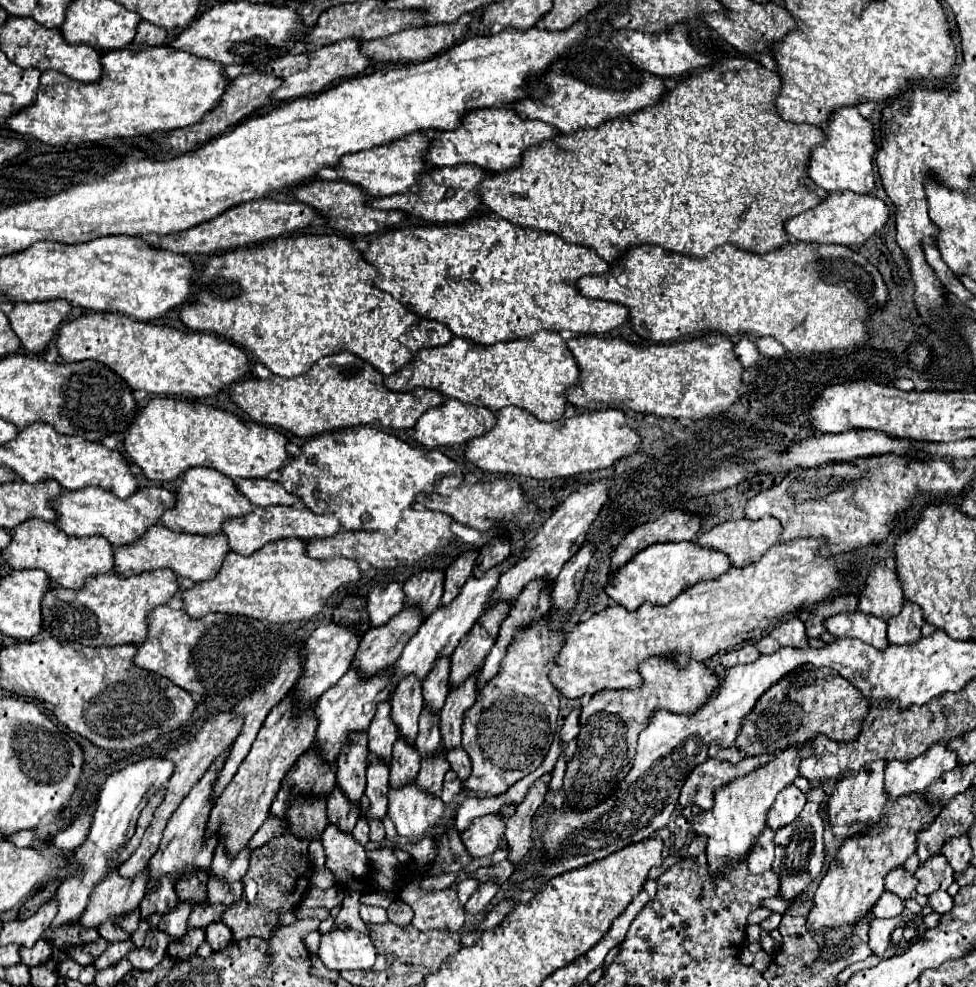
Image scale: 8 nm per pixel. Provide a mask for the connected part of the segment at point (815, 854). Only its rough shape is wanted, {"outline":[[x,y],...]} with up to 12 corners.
{"outline":[[823,787],[775,833],[777,897],[793,903],[821,873]]}

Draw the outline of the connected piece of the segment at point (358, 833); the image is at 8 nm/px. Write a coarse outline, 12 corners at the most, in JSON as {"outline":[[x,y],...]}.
{"outline":[[361,817],[353,837],[361,845],[369,845],[369,823]]}

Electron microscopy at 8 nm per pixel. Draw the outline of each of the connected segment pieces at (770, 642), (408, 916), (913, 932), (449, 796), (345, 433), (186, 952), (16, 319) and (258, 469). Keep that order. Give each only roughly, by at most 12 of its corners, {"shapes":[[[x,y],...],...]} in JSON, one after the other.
{"shapes":[[[773,637],[755,641],[761,655],[775,653],[779,643]],[[395,900],[388,908],[389,921],[403,927],[413,919],[413,909]],[[915,913],[873,917],[869,947],[875,957],[899,955],[925,933]],[[449,769],[443,781],[441,799],[451,803],[463,789],[463,783]],[[361,425],[301,447],[279,483],[349,531],[389,531],[463,483],[439,449]],[[187,931],[169,945],[169,957],[189,959],[205,943],[205,931]],[[17,303],[7,315],[21,345],[43,353],[71,305]],[[175,397],[125,433],[153,481],[197,465],[231,479],[289,461],[273,427]]]}

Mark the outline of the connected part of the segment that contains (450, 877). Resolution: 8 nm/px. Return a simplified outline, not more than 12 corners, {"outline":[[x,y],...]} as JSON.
{"outline":[[457,873],[425,877],[420,883],[424,891],[450,888]]}

